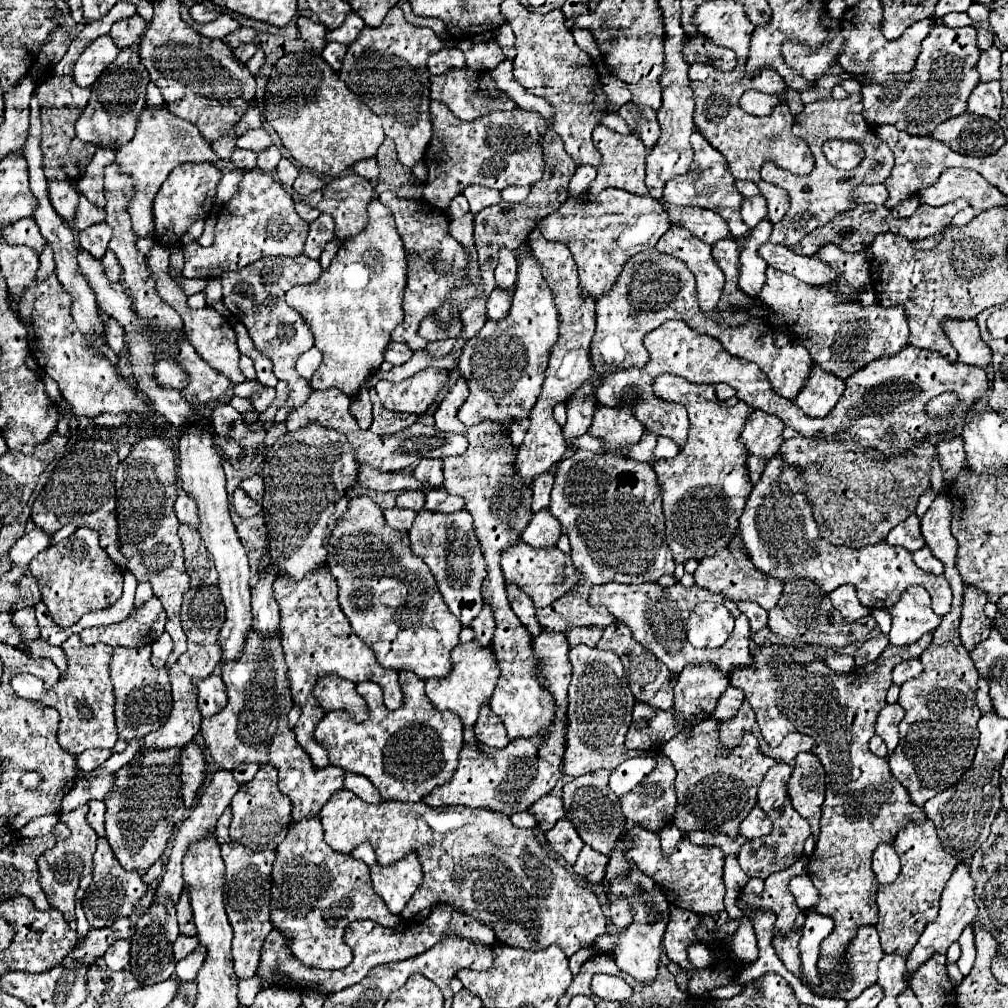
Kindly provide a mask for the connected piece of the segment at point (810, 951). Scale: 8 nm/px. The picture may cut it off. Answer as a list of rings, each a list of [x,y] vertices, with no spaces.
[[[806,911],[806,925],[802,929],[800,939],[800,959],[802,959],[802,973],[800,979],[808,981],[808,987],[814,991],[820,987],[820,975],[816,969],[818,963],[818,947],[826,935],[832,931],[832,919],[818,915],[814,911]]]

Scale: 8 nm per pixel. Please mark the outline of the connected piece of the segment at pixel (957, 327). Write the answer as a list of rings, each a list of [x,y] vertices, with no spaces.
[[[944,319],[942,329],[958,351],[958,361],[986,367],[992,359],[990,347],[980,339],[980,331],[974,319]]]

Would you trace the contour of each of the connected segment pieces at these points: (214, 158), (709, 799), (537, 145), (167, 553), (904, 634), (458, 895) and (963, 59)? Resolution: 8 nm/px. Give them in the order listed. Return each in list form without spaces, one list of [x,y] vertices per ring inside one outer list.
[[[144,107],[138,117],[136,135],[130,143],[116,149],[116,165],[118,169],[134,181],[134,195],[128,201],[128,213],[132,217],[132,229],[138,237],[154,237],[154,197],[160,185],[166,181],[170,171],[182,163],[212,163],[216,165],[220,157],[212,151],[210,143],[202,137],[196,125],[186,119],[172,115],[166,107],[150,109]]]
[[[704,719],[702,723],[696,723],[692,727],[682,729],[678,735],[674,735],[664,747],[662,753],[672,761],[678,777],[676,777],[676,795],[678,795],[678,811],[674,815],[674,825],[682,831],[722,831],[730,837],[738,835],[738,825],[742,819],[746,819],[746,815],[750,813],[750,809],[756,805],[756,791],[758,785],[762,781],[762,777],[766,775],[766,771],[776,763],[774,759],[762,755],[758,751],[758,741],[752,733],[746,733],[738,747],[734,751],[724,751],[716,741],[716,719]]]
[[[432,101],[430,119],[434,125],[434,135],[424,155],[424,163],[428,167],[424,199],[430,205],[448,209],[452,199],[468,185],[482,185],[502,191],[510,185],[534,185],[542,179],[542,135],[546,133],[548,123],[536,111],[516,107],[512,111],[494,111],[468,123],[458,121],[446,105]]]
[[[160,437],[140,439],[116,469],[116,519],[120,525],[122,553],[128,559],[126,569],[132,571],[138,581],[148,581],[152,585],[154,595],[162,601],[168,615],[166,631],[174,641],[174,649],[166,661],[168,667],[186,651],[186,633],[180,625],[180,605],[184,593],[190,589],[182,545],[176,533],[178,519],[174,515],[174,495],[176,465],[172,449]]]
[[[910,587],[902,599],[888,609],[892,615],[892,645],[910,645],[924,633],[932,633],[940,625],[940,615],[930,607],[930,595],[922,587]]]
[[[336,791],[320,811],[320,819],[326,831],[326,843],[338,853],[350,853],[364,841],[370,841],[380,865],[392,865],[406,857],[410,851],[418,855],[424,871],[424,889],[416,891],[416,897],[404,907],[402,917],[412,919],[434,903],[452,903],[460,911],[474,915],[482,923],[490,923],[496,939],[510,947],[520,949],[546,949],[548,945],[560,945],[562,951],[572,957],[580,947],[594,945],[594,939],[606,931],[606,915],[594,895],[594,891],[574,879],[564,865],[558,863],[536,839],[532,829],[518,829],[510,817],[490,809],[468,807],[440,807],[432,809],[426,803],[400,803],[382,801],[370,805],[358,799],[352,791]]]
[[[934,23],[928,37],[922,41],[922,51],[910,71],[910,81],[876,83],[862,87],[864,119],[870,125],[890,123],[898,131],[910,135],[930,135],[934,127],[950,117],[958,117],[966,111],[966,101],[978,83],[978,43],[976,27],[946,27],[944,23]]]

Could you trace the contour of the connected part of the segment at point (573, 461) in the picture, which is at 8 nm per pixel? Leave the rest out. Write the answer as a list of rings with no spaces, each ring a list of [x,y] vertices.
[[[576,449],[572,457],[556,463],[554,473],[554,489],[548,511],[560,521],[562,531],[570,537],[572,559],[574,565],[582,571],[582,579],[574,591],[568,591],[560,599],[556,599],[550,607],[536,609],[536,619],[542,628],[554,631],[568,631],[574,625],[582,627],[608,627],[614,619],[604,607],[590,605],[588,595],[594,585],[604,583],[646,583],[658,581],[666,573],[674,573],[674,559],[670,555],[670,547],[664,539],[664,513],[662,513],[662,491],[658,477],[650,463],[634,461],[616,453],[592,453],[586,449]]]

